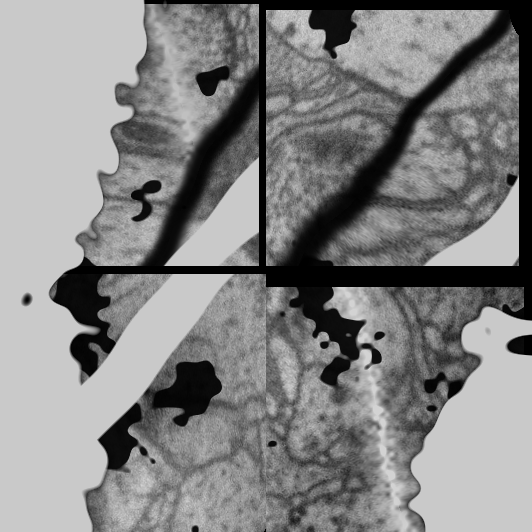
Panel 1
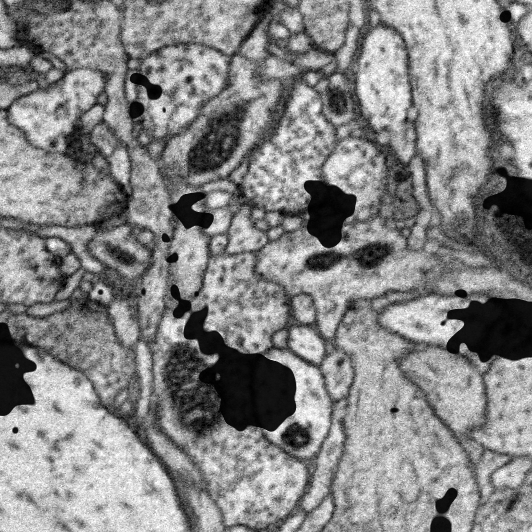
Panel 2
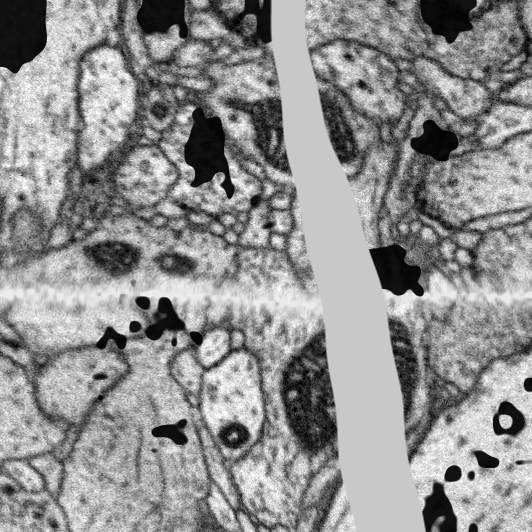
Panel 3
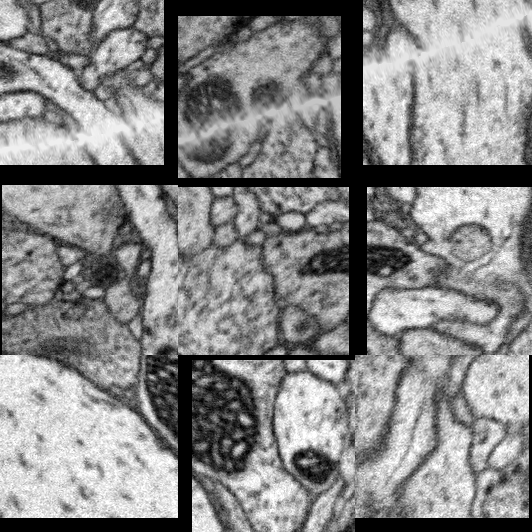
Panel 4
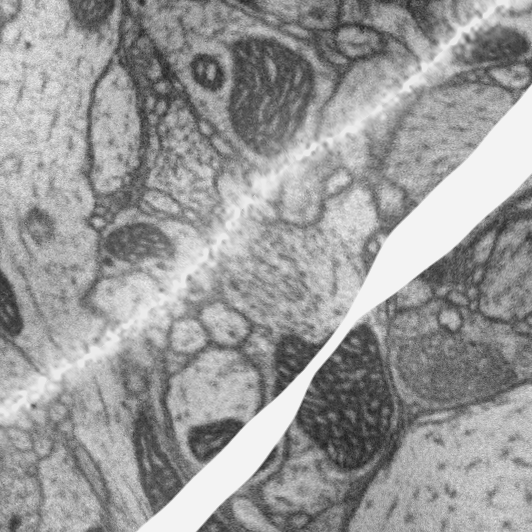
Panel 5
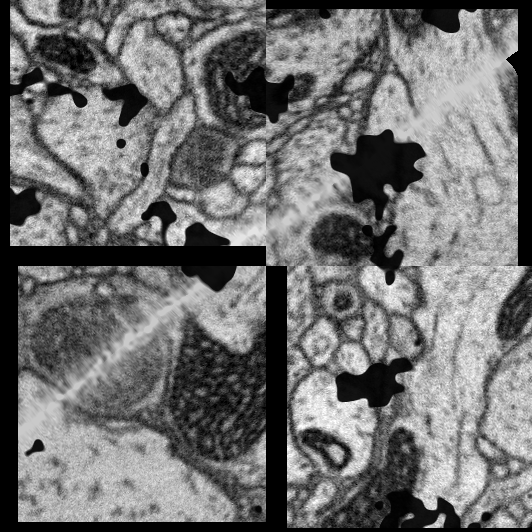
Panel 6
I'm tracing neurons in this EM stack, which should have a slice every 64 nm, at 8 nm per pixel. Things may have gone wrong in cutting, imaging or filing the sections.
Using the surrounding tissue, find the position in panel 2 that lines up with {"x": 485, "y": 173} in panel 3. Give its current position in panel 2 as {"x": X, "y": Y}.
{"x": 48, "y": 172}

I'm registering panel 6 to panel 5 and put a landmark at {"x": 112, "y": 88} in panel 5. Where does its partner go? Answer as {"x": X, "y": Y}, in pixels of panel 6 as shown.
{"x": 391, "y": 89}

